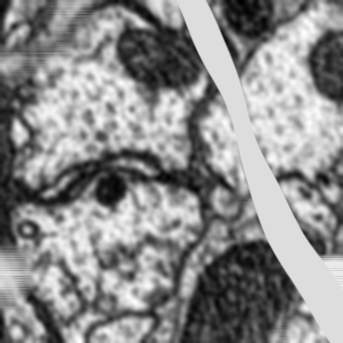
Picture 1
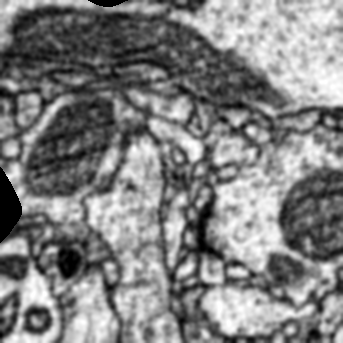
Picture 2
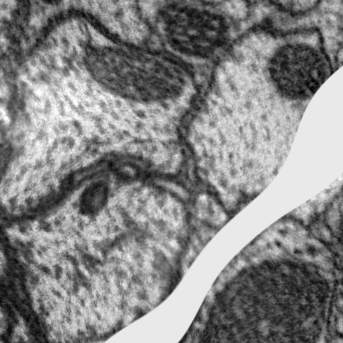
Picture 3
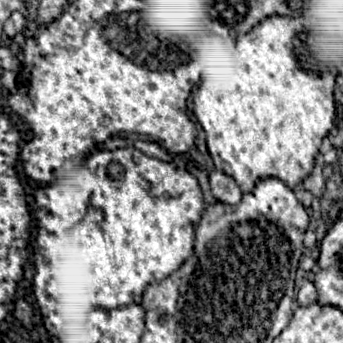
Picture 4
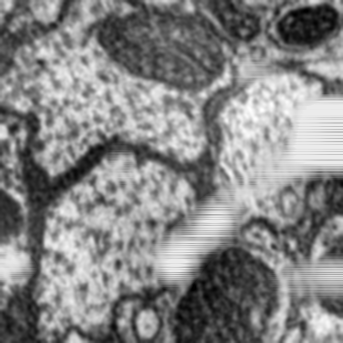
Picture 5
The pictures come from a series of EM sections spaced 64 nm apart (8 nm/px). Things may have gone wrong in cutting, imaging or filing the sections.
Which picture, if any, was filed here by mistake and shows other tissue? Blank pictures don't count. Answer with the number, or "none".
2

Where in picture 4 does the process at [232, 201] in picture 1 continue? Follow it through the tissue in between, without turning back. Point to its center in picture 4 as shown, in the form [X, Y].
[224, 191]

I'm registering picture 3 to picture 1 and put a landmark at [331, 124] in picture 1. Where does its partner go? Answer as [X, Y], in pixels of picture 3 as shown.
[292, 122]

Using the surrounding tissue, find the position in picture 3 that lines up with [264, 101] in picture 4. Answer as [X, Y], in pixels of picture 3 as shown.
[253, 123]

